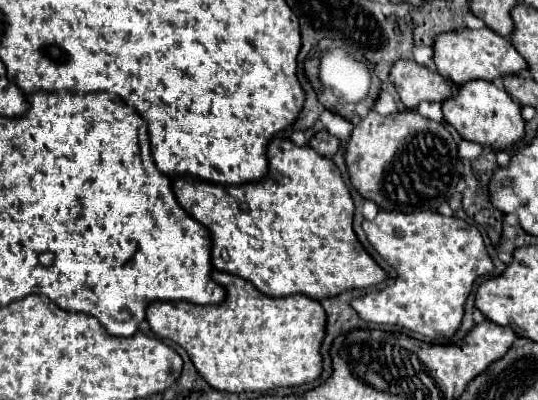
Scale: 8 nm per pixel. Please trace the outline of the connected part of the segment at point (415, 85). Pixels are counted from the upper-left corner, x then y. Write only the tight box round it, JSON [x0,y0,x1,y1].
[391,61,453,109]

